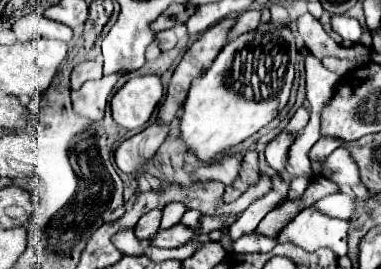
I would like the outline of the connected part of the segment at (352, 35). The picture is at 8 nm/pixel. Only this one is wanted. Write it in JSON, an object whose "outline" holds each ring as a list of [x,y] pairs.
{"outline":[[[332,17],[332,29],[344,39],[344,41],[352,41],[352,43],[358,43],[360,35],[362,35],[362,25],[356,21],[356,19],[350,19],[350,17]]]}

